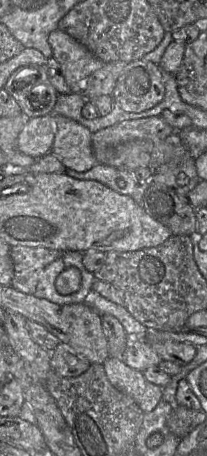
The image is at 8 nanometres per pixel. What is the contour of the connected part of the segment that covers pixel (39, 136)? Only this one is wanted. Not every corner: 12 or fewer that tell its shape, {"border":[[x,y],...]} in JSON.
{"border":[[54,114],[32,117],[17,150],[40,158],[52,151]]}

